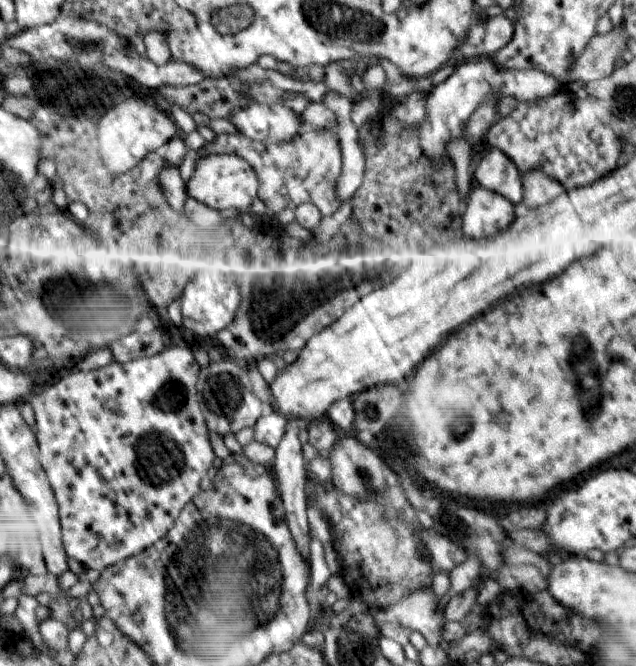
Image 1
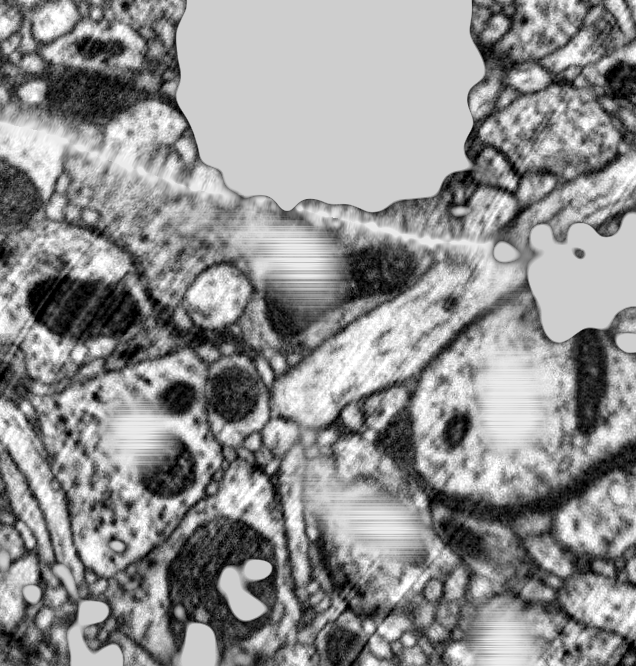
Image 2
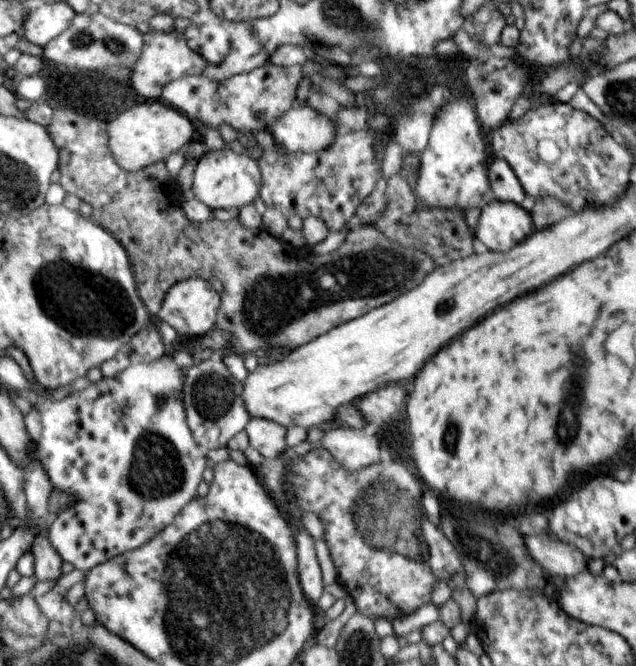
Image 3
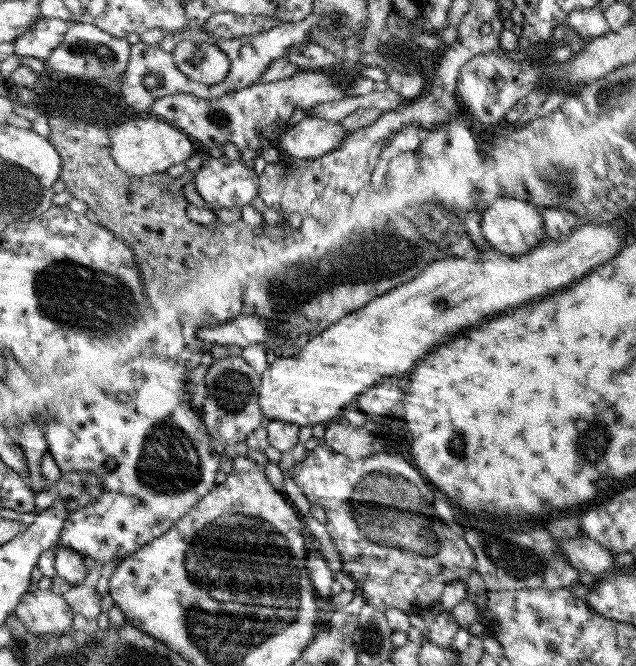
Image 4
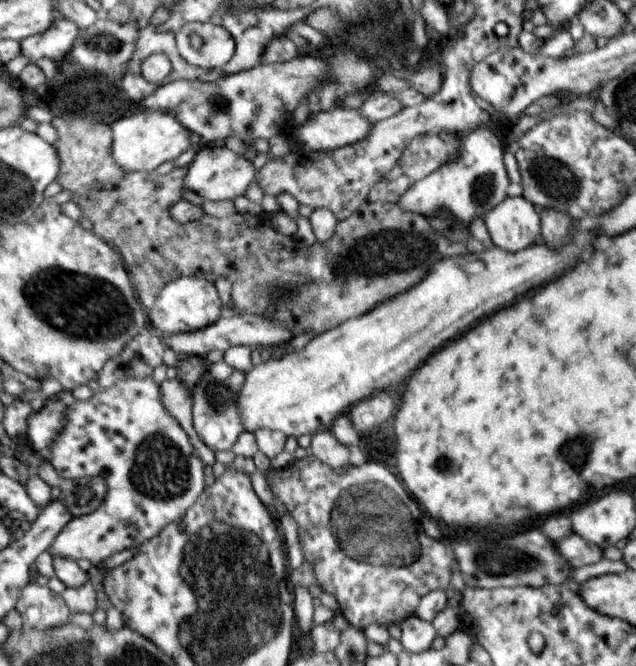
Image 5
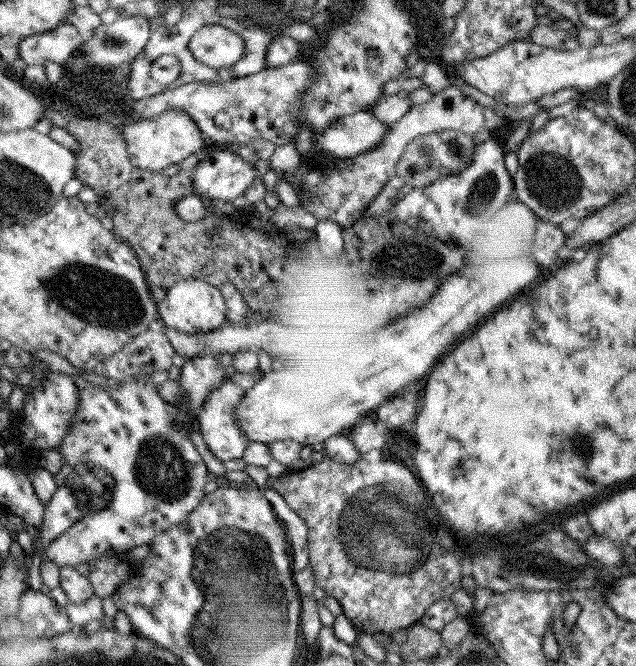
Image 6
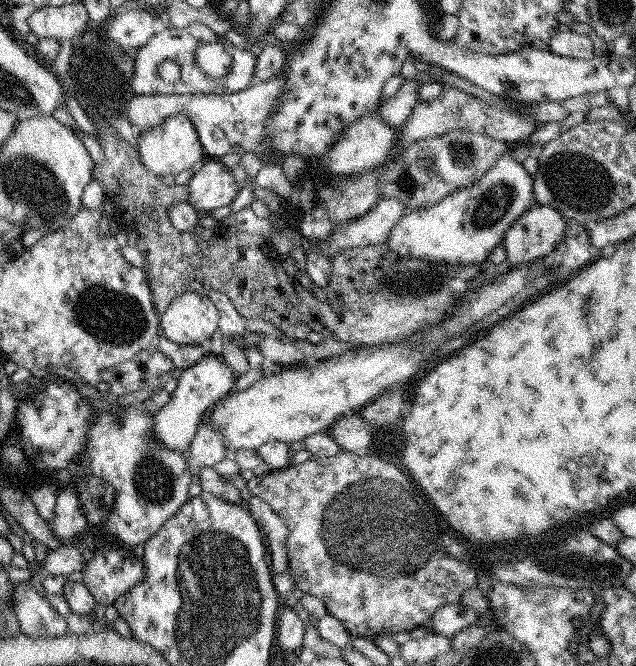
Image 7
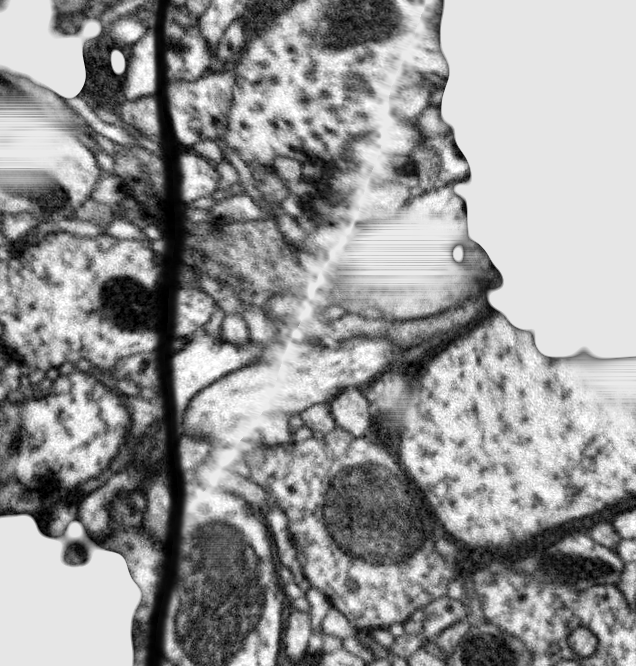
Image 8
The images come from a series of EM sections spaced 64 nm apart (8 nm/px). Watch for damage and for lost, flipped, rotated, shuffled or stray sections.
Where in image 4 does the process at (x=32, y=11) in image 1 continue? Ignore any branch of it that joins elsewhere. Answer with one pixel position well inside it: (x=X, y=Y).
(x=42, y=44)

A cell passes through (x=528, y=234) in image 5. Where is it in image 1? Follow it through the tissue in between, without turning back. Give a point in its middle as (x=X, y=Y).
(x=488, y=213)

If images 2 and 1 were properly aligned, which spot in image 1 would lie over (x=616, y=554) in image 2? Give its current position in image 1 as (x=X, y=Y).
(x=617, y=544)

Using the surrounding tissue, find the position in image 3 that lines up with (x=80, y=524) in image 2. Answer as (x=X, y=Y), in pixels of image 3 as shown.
(x=61, y=518)

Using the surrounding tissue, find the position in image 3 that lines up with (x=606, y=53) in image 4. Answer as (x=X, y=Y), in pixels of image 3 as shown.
(x=617, y=49)

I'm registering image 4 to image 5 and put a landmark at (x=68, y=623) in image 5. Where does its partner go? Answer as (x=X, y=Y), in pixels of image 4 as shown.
(x=73, y=627)

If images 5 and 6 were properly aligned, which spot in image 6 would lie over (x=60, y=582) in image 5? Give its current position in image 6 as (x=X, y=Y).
(x=61, y=589)

